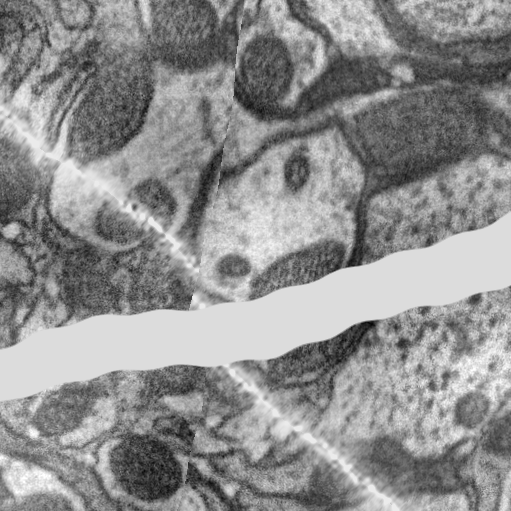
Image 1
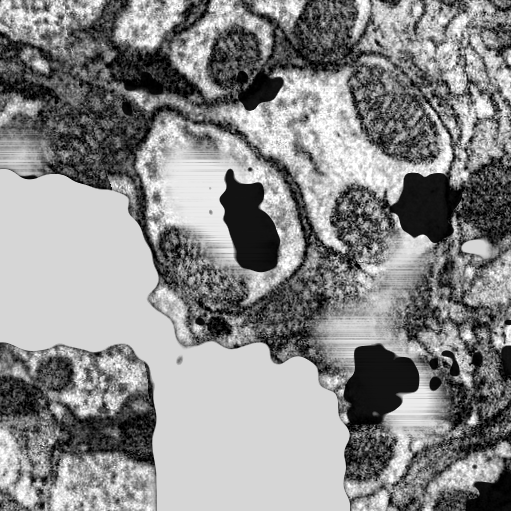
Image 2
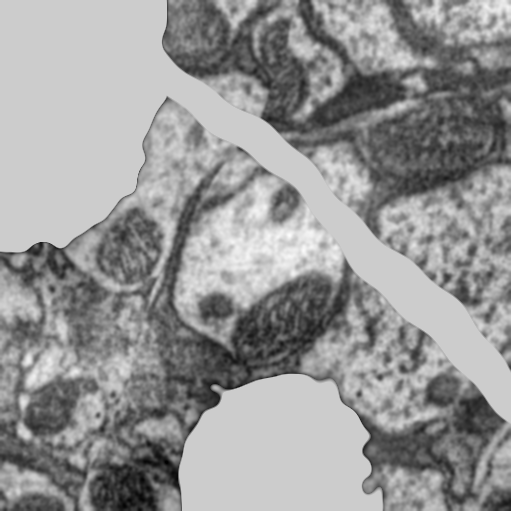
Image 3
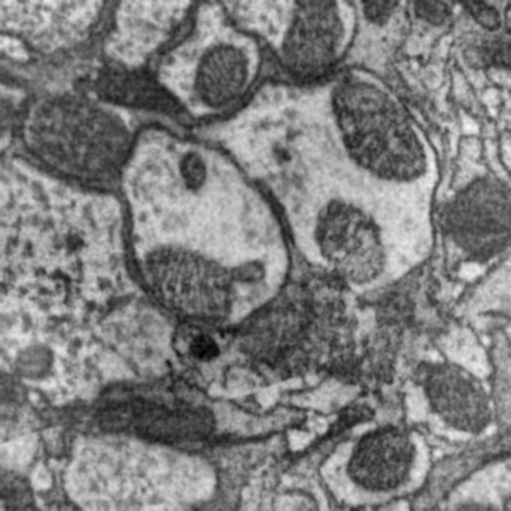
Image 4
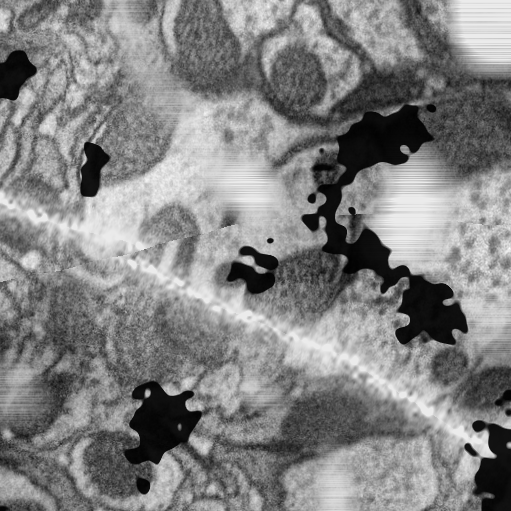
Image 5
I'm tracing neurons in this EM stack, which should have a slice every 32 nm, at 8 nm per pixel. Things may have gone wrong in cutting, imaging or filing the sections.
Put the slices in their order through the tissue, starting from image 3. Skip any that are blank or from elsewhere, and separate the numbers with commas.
3, 1, 5, 2, 4

